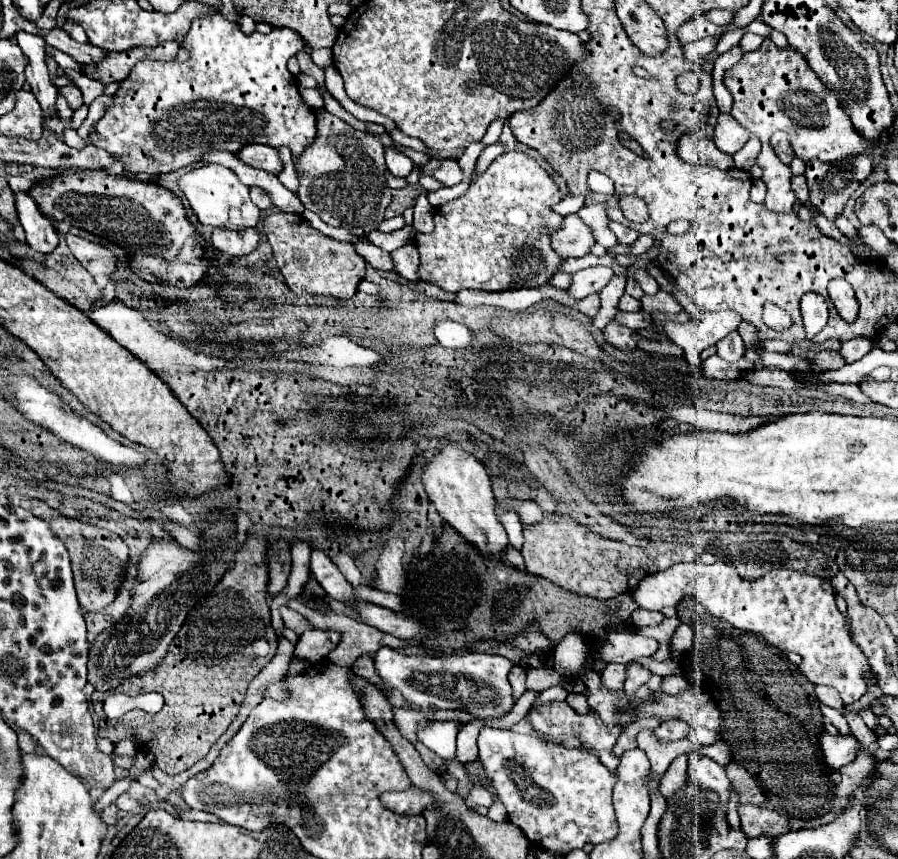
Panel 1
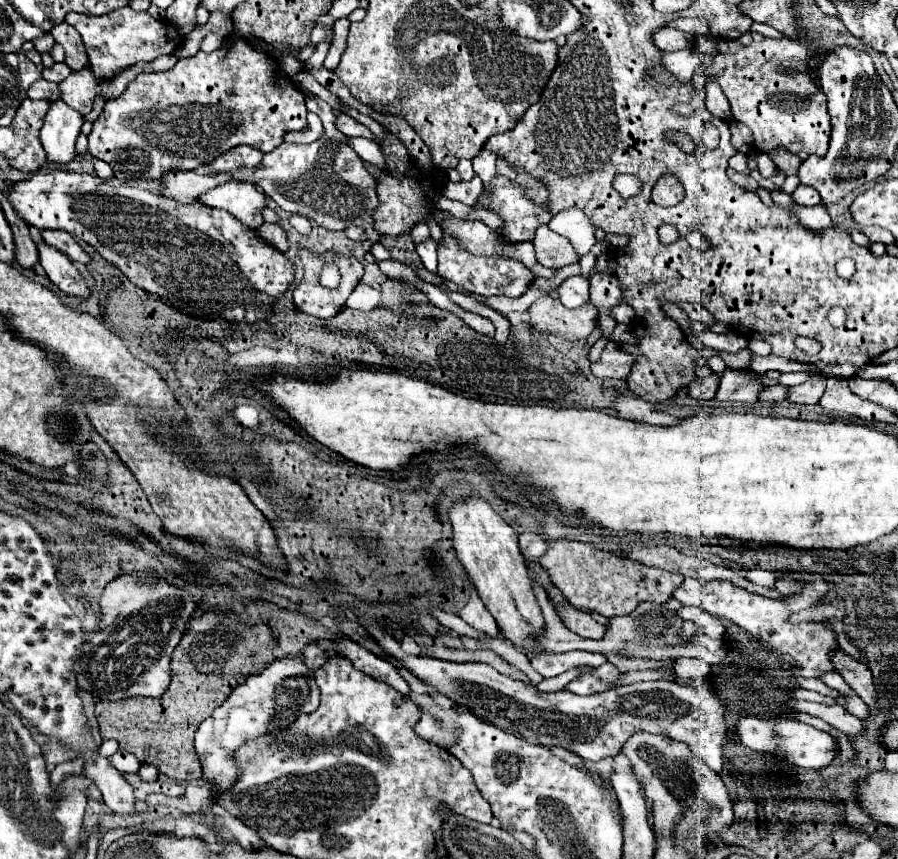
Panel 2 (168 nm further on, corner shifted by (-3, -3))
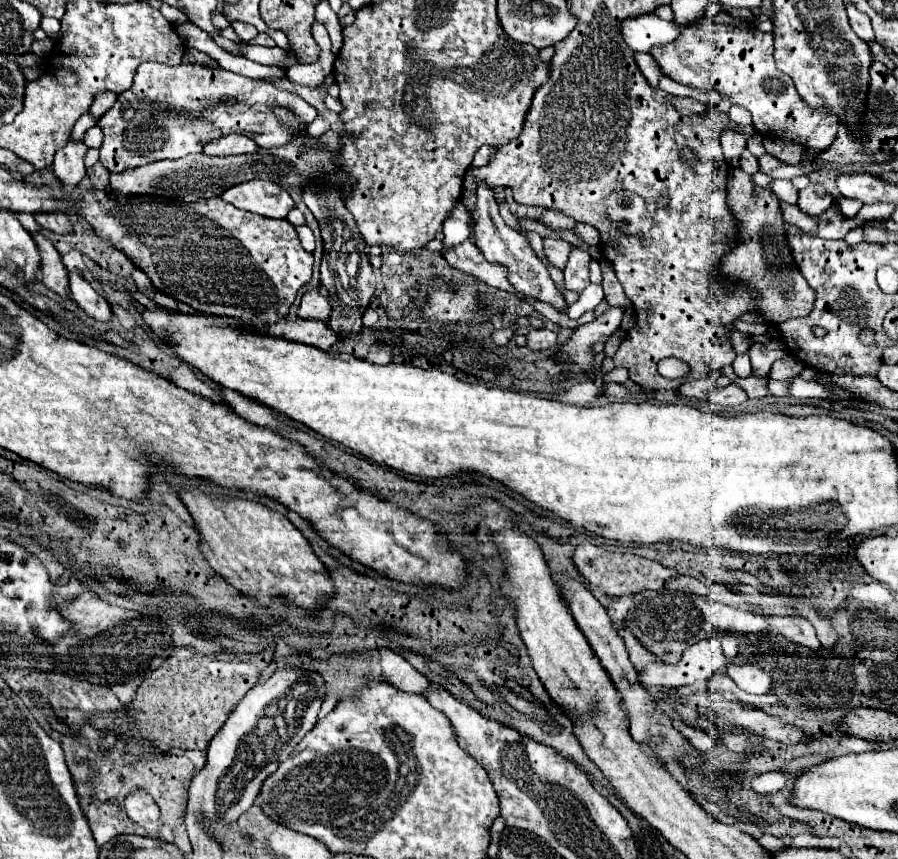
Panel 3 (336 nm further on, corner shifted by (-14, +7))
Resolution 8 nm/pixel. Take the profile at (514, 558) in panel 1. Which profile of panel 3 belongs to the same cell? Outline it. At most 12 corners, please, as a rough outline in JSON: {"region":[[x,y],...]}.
{"region":[[648,590],[624,618],[666,664],[702,638],[728,660],[738,636],[820,650],[802,616],[762,616],[704,596]]}

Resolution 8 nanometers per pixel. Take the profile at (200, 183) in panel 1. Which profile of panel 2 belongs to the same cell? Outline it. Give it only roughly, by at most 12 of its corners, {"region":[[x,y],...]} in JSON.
{"region":[[235,180],[199,202],[223,208],[251,228],[263,224],[265,194]]}

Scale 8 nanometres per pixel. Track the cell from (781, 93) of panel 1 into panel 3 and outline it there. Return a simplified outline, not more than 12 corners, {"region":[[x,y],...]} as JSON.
{"region":[[726,12],[652,48],[664,74],[716,88],[764,138],[812,150],[838,116],[776,70],[772,34]]}

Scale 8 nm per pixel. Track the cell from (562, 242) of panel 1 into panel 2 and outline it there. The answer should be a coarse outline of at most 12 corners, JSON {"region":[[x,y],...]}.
{"region":[[545,224],[537,228],[537,260],[545,268],[577,262],[567,238]]}

